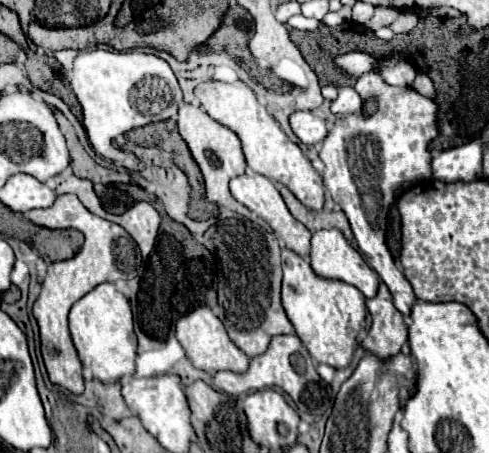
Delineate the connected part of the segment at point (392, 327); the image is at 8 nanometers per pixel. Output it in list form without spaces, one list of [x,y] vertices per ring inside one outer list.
[[[381,283],[377,295],[367,301],[367,309],[373,317],[373,325],[361,345],[379,359],[397,355],[407,341],[407,323],[405,315],[393,305],[393,297],[385,283]]]

